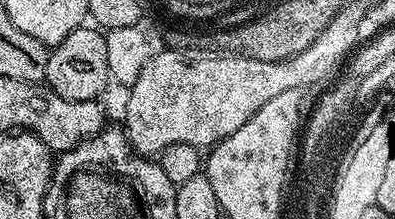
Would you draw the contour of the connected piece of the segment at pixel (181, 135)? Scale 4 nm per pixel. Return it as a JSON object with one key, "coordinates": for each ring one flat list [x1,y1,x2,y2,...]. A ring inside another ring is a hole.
{"coordinates":[[331,20,326,25,325,31,315,39,312,45,309,45,304,51,300,51,297,55,288,61,261,61,260,59,252,59,251,57,238,57,233,51,207,51,197,47,188,49,176,49,173,47,163,48,152,60,146,64,144,71,140,71,140,75,136,79,136,83,129,86,126,97,126,125,124,124,124,132,126,138,130,140,130,146,134,148,134,152,142,154,143,157,153,158,155,155,161,155,170,145,197,145,199,147,213,147,219,141,223,141,228,135,232,135,232,131,236,131,240,127,244,127,244,123,248,119,252,119,252,115,256,115,256,111,260,111,260,107,264,107,264,103,268,99,274,99,276,95,281,95,289,89,301,90,302,85,314,85,317,81,322,81,338,64,343,64,342,57,336,53,336,36,349,30,349,22]]}

